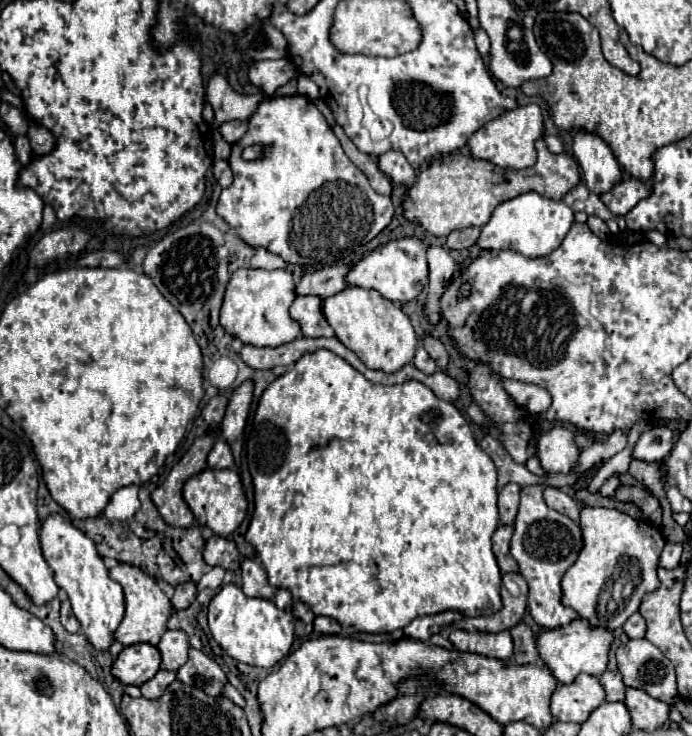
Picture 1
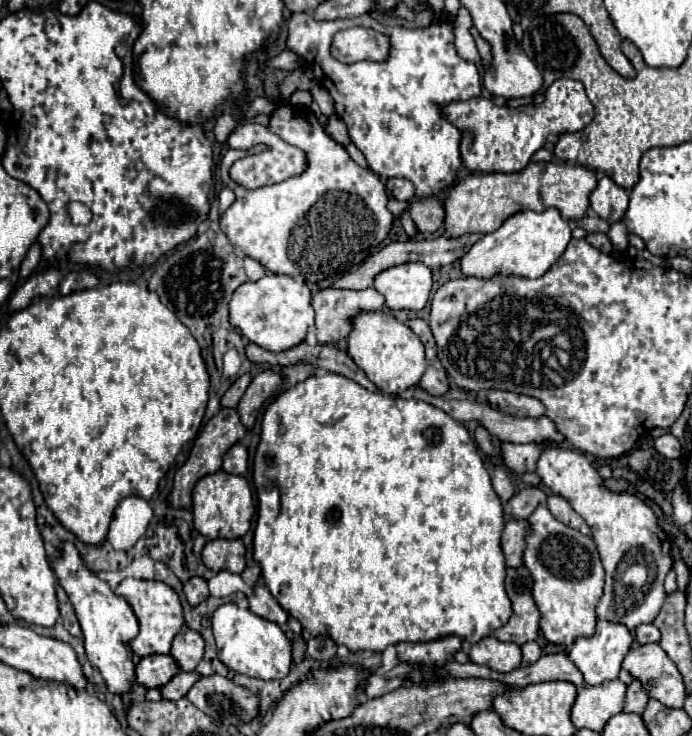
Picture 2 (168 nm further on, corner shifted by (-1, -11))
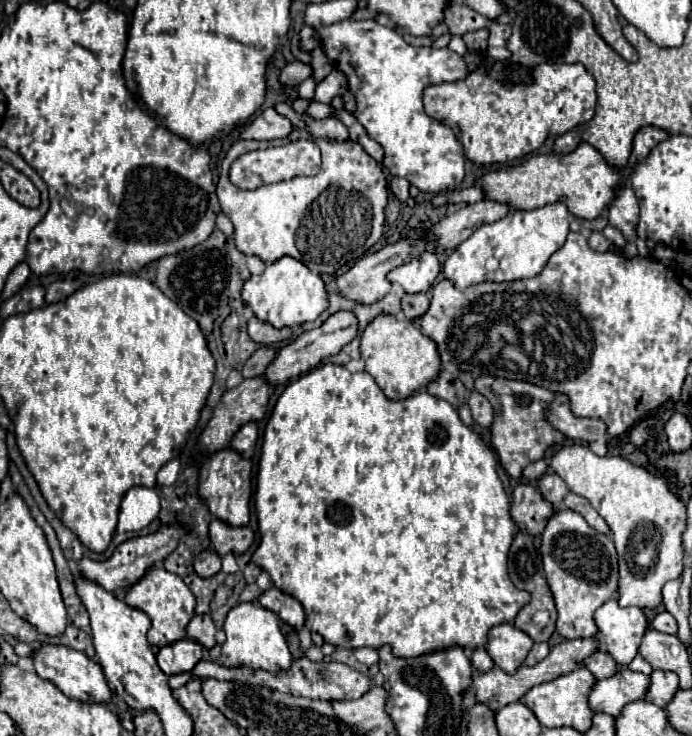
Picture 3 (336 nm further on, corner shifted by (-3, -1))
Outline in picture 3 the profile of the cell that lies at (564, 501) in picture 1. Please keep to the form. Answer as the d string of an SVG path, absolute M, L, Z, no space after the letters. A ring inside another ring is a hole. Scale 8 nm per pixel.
M568 493L568 497L564 497L564 507L580 513L580 515L582 515L594 529L598 529L600 533L610 535L610 527L608 527L606 521L598 515L598 511L590 505L588 499L584 499L584 497L576 495L576 493Z

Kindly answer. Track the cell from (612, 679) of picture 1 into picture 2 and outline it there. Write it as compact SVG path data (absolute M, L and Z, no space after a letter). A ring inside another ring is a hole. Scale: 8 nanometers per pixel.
M632 681L628 685L628 691L626 691L626 703L624 703L624 711L626 713L642 713L644 707L648 703L648 695L646 691L642 689L642 685L638 681Z

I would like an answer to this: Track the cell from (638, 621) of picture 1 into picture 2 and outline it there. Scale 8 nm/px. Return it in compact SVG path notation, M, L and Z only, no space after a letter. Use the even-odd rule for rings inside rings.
M638 625L634 629L634 639L638 645L646 645L646 643L656 643L660 639L660 631L654 625Z

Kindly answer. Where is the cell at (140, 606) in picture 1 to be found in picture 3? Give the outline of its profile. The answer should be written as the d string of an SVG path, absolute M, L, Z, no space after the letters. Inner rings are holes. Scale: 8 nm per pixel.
M152 567L144 575L144 579L140 579L138 583L134 583L130 587L124 601L130 607L140 609L150 617L152 629L148 631L148 641L156 647L166 647L174 641L184 639L186 637L186 625L194 617L194 607L196 607L196 599L192 595L192 591L186 587L186 583L178 575L174 575L166 569L156 569L156 567Z

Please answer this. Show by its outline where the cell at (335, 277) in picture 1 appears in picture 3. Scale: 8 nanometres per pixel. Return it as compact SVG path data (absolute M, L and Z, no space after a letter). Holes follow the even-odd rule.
M478 201L472 205L464 205L462 209L448 213L442 221L432 225L430 233L436 235L438 239L438 249L436 251L446 251L446 249L456 249L464 239L468 239L478 227L486 223L500 221L510 213L508 203L498 203L498 201Z

